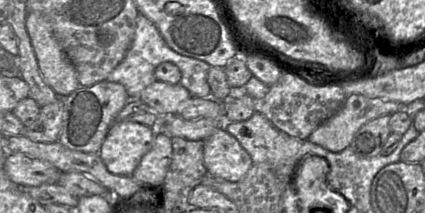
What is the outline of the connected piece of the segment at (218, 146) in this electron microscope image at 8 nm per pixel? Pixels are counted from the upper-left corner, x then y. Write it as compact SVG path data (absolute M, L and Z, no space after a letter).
M224 128L204 140L203 157L209 174L230 182L241 180L253 165L248 152Z

